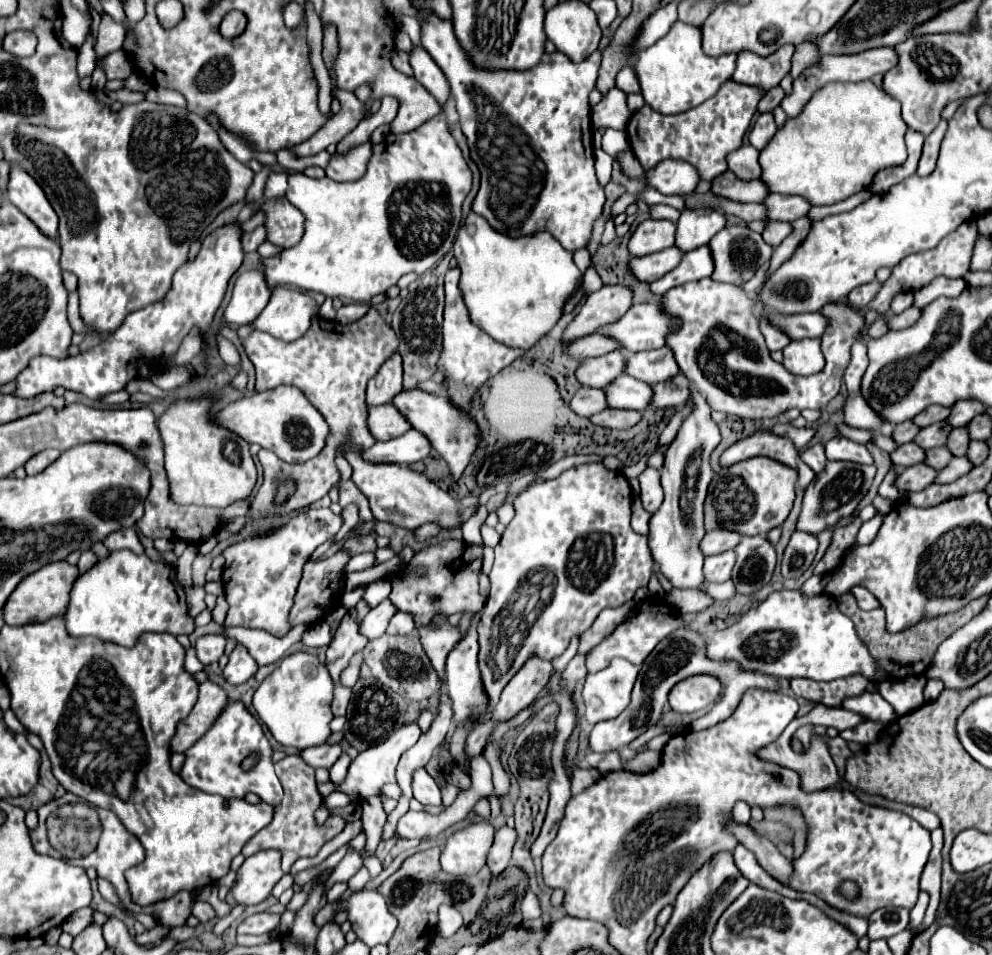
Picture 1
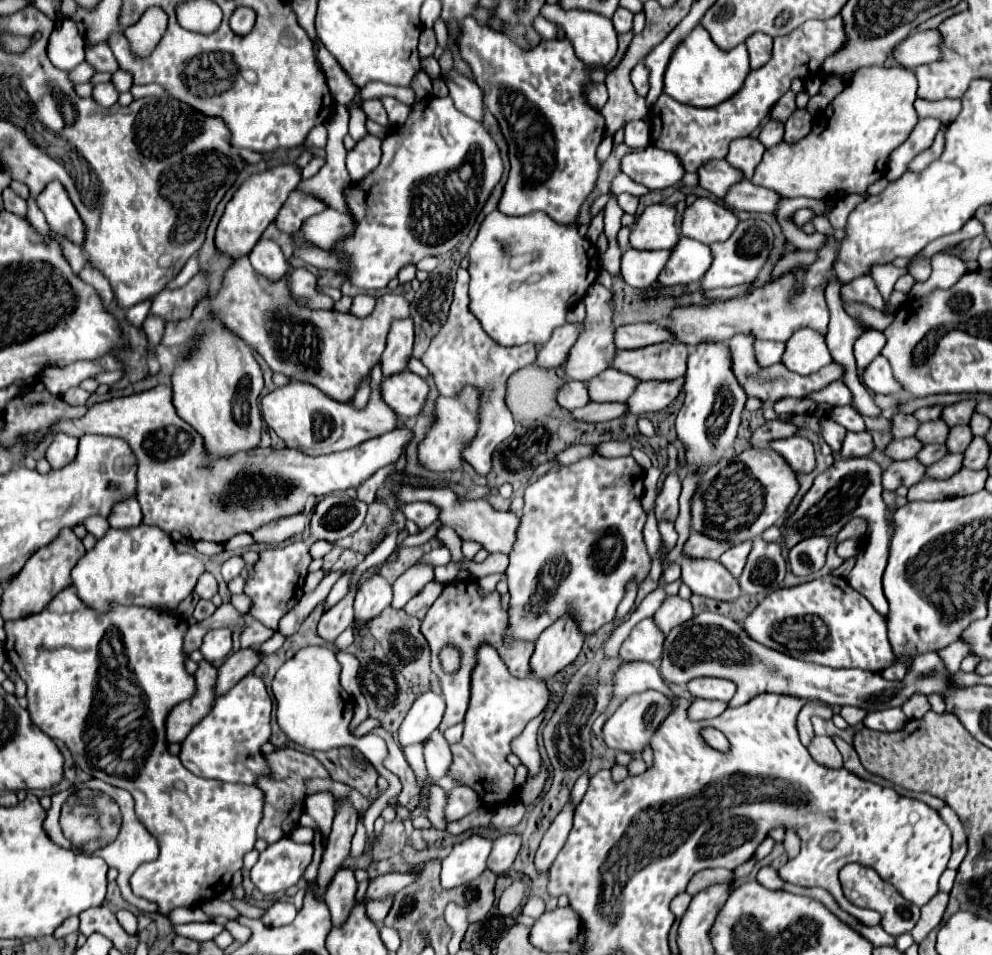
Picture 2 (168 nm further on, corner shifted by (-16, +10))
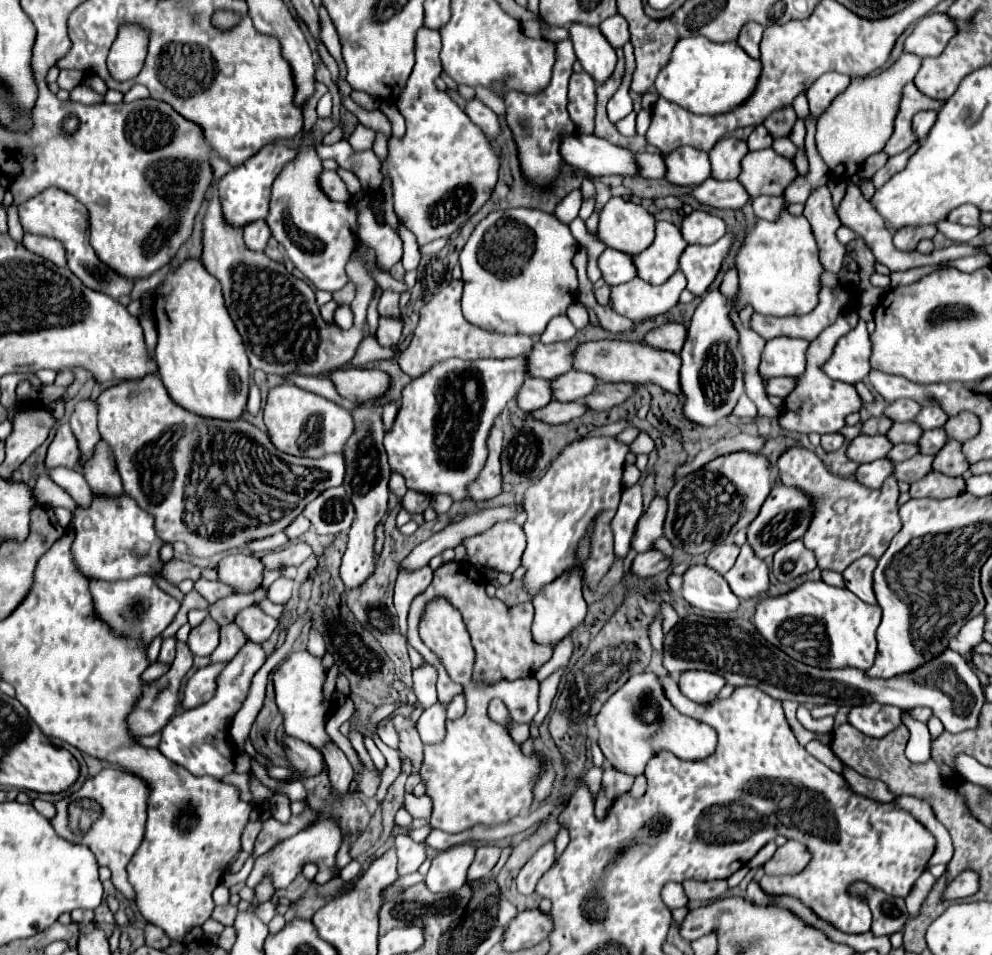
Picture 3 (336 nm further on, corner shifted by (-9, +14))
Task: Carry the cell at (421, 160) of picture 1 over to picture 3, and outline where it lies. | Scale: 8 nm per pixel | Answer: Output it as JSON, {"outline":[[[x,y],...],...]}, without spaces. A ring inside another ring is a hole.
{"outline":[[[421,28],[421,32],[417,32],[417,62],[405,90],[397,100],[397,108],[407,122],[407,134],[401,140],[389,140],[389,158],[381,170],[383,174],[389,174],[393,182],[395,214],[417,236],[419,246],[425,246],[435,238],[449,238],[455,230],[459,230],[489,200],[499,172],[499,158],[491,150],[489,138],[469,120],[469,116],[451,100],[447,92],[441,92],[435,86],[435,80],[441,74],[439,52],[439,32]]]}

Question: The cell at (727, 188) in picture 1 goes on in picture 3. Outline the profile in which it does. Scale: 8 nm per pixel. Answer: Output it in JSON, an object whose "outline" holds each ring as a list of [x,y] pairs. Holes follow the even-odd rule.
{"outline":[[[677,148],[665,156],[665,178],[679,186],[697,186],[711,176],[709,156],[695,148]]]}

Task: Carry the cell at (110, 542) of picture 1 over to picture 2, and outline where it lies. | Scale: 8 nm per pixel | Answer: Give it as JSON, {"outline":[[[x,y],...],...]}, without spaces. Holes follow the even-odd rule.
{"outline":[[[126,500],[116,504],[116,508],[112,510],[112,516],[108,518],[110,526],[116,530],[124,530],[124,528],[136,528],[142,522],[142,510],[140,504],[136,500]]]}

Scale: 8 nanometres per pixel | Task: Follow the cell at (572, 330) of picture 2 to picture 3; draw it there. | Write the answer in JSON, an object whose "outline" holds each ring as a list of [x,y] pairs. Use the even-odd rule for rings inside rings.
{"outline":[[[525,356],[511,360],[445,360],[441,364],[433,364],[425,376],[413,378],[401,392],[401,408],[391,430],[385,434],[385,450],[389,456],[391,472],[397,472],[405,478],[407,488],[437,496],[447,494],[453,502],[469,498],[467,486],[477,480],[481,468],[487,458],[487,438],[495,424],[495,418],[507,406],[509,400],[515,398],[517,388],[527,378],[525,372]]]}

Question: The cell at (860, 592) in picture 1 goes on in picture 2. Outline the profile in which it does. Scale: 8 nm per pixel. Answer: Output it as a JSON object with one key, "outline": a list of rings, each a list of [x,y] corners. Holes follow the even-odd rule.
{"outline":[[[840,458],[828,470],[816,476],[812,488],[802,498],[798,510],[784,522],[778,522],[786,546],[792,548],[800,540],[810,536],[828,536],[838,534],[846,522],[852,518],[866,518],[869,524],[868,542],[857,555],[852,572],[846,576],[848,584],[858,590],[882,616],[888,614],[888,600],[882,588],[882,574],[888,561],[890,546],[890,512],[882,500],[882,468],[872,458]]]}

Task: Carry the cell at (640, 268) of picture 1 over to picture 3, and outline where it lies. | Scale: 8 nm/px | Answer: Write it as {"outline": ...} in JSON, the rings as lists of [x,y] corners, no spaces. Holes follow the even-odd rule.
{"outline":[[[605,250],[599,258],[597,258],[597,266],[601,270],[601,278],[609,284],[609,286],[617,286],[623,282],[629,282],[635,278],[635,266],[633,266],[633,258],[629,254],[617,252],[617,250]]]}

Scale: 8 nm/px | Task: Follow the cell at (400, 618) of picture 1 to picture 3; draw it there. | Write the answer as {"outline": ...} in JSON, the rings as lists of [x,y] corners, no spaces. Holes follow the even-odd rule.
{"outline":[[[429,566],[413,570],[413,572],[409,572],[409,570],[399,572],[397,582],[395,582],[393,604],[397,610],[401,636],[407,636],[407,612],[409,612],[411,600],[431,584],[431,578],[433,578],[433,570]]]}

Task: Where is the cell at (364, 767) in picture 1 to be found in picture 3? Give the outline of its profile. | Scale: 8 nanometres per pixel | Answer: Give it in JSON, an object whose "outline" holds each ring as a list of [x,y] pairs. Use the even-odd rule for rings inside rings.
{"outline":[[[421,664],[419,668],[413,668],[413,690],[417,694],[417,700],[421,708],[429,708],[437,702],[437,690],[435,690],[437,670],[431,664]]]}

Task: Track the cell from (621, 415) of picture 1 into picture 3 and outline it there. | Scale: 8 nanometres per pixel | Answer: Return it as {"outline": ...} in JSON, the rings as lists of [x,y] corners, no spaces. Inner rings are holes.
{"outline":[[[551,400],[545,408],[533,410],[531,416],[541,420],[541,422],[547,422],[547,424],[565,424],[565,422],[571,422],[573,418],[583,416],[585,410],[587,408],[581,402],[557,402],[557,400]]]}

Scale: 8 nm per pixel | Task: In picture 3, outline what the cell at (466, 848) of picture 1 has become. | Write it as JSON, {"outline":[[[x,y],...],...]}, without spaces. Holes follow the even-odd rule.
{"outline":[[[469,844],[449,848],[433,858],[433,864],[425,876],[425,884],[431,892],[455,892],[465,884],[467,868],[475,858],[475,848]]]}

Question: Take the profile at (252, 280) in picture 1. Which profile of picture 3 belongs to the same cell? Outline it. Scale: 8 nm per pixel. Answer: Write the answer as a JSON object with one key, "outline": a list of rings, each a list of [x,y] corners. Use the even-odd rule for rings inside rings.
{"outline":[[[255,220],[253,224],[247,224],[243,232],[245,232],[245,244],[251,250],[265,250],[267,240],[271,238],[271,230],[265,220]]]}

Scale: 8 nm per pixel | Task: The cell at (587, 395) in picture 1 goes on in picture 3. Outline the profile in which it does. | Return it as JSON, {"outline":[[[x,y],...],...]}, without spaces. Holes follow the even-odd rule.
{"outline":[[[529,378],[529,380],[525,380],[521,384],[521,388],[517,390],[517,406],[523,412],[533,412],[537,408],[543,408],[551,400],[553,400],[553,396],[551,396],[549,382],[541,380],[541,378]]]}

